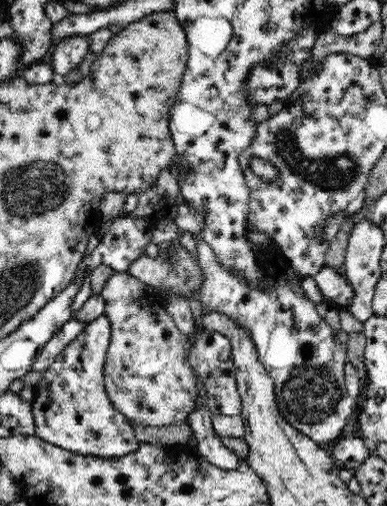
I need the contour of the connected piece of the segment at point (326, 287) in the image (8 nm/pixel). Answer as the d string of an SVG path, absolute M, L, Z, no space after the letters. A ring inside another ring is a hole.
M324 265L316 275L316 285L320 287L324 299L330 301L330 305L338 309L348 309L354 301L354 287L346 279L344 269L334 269L330 265Z

